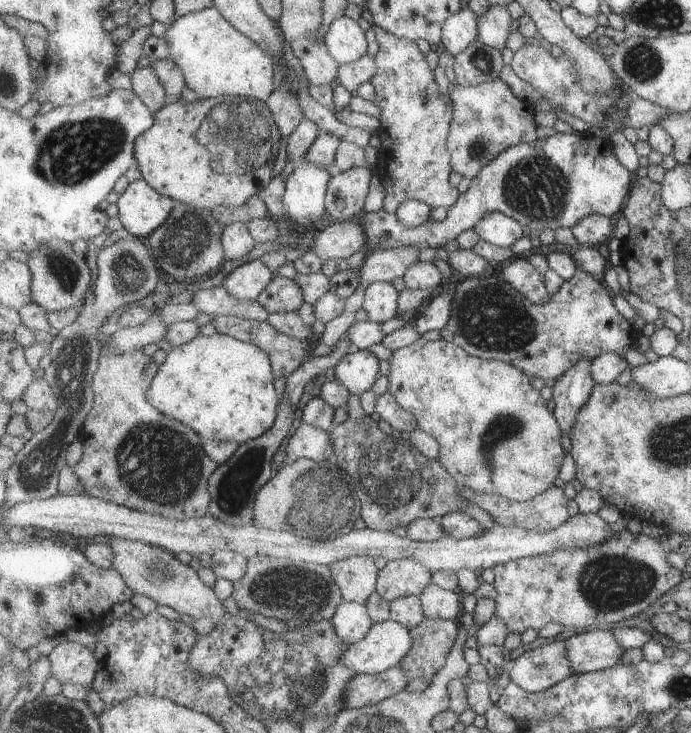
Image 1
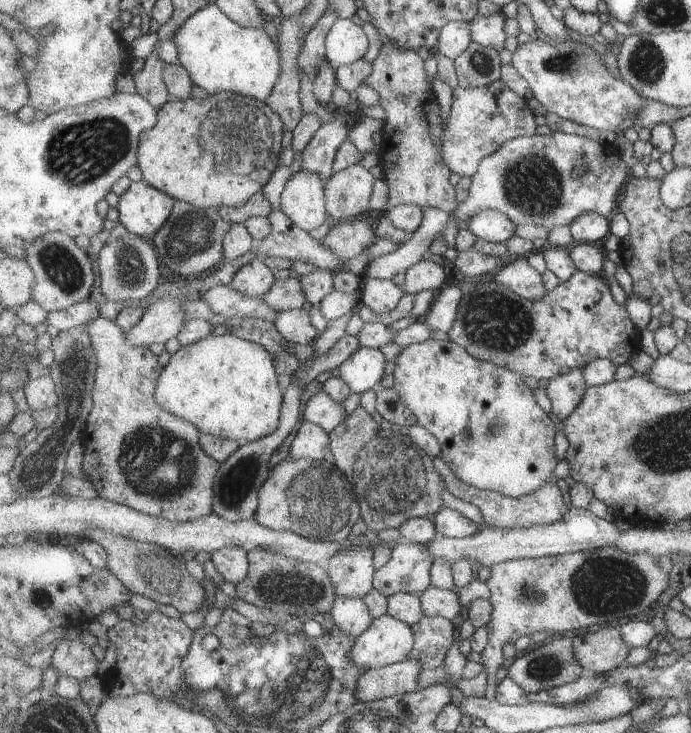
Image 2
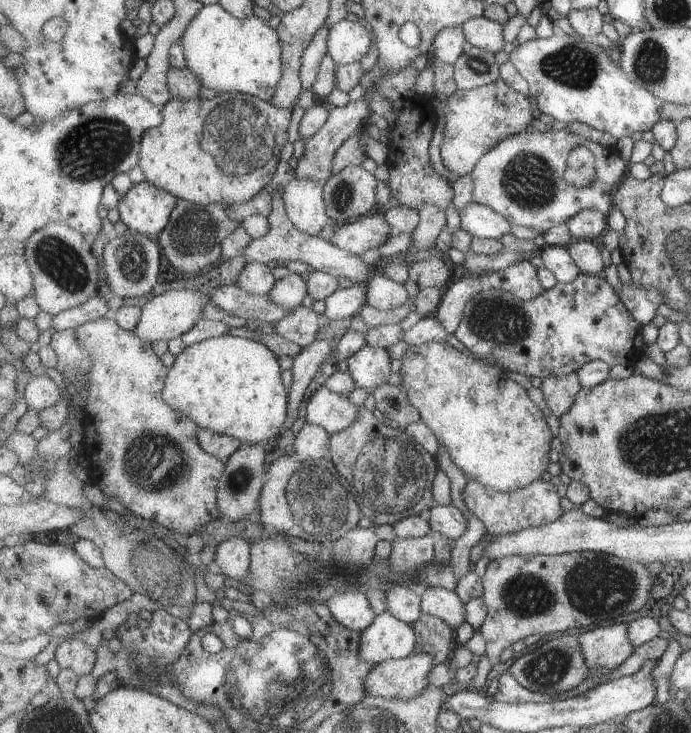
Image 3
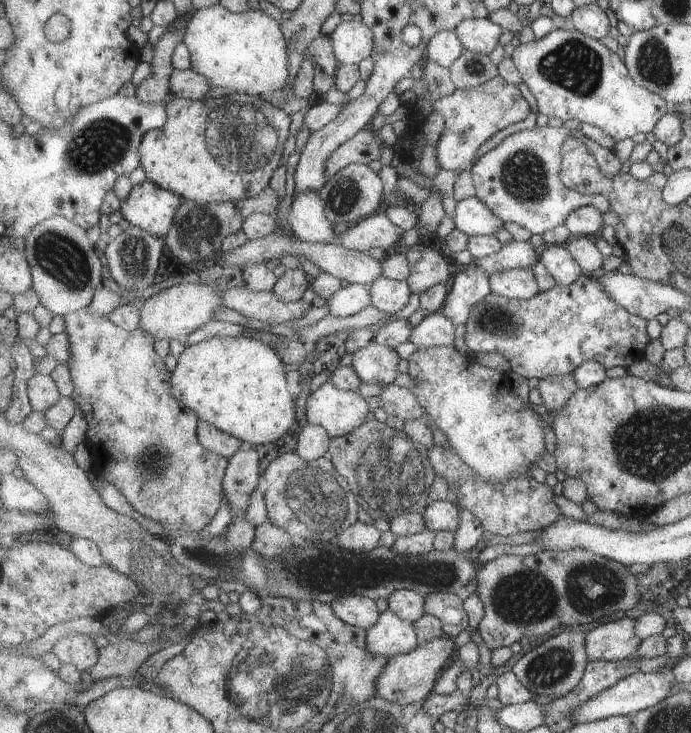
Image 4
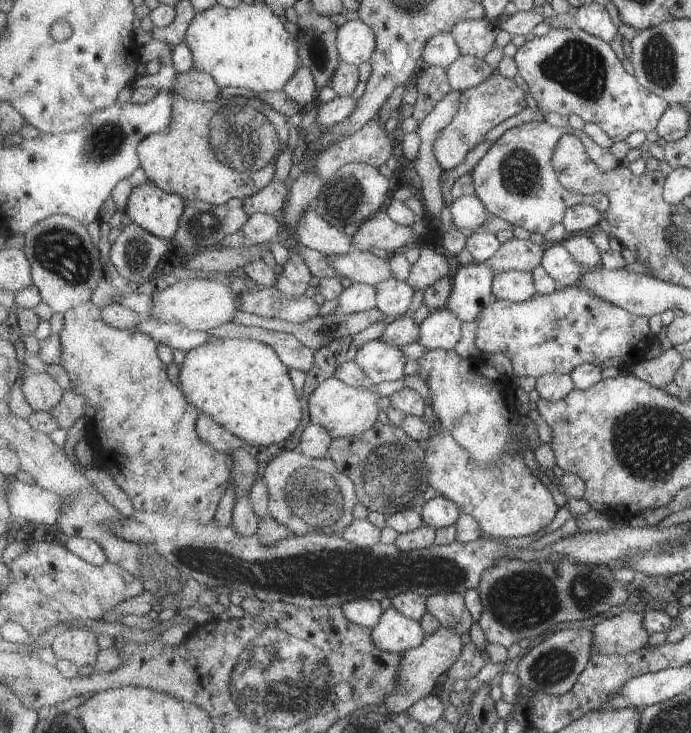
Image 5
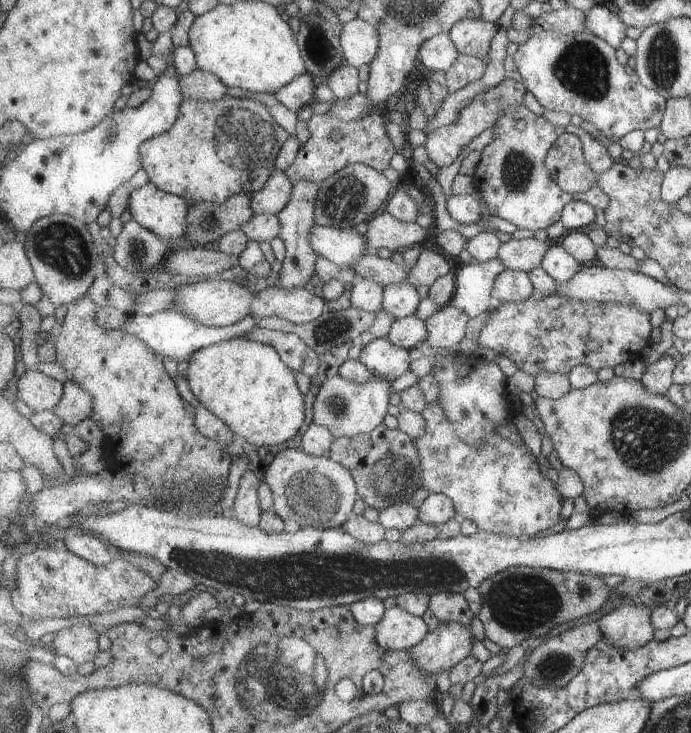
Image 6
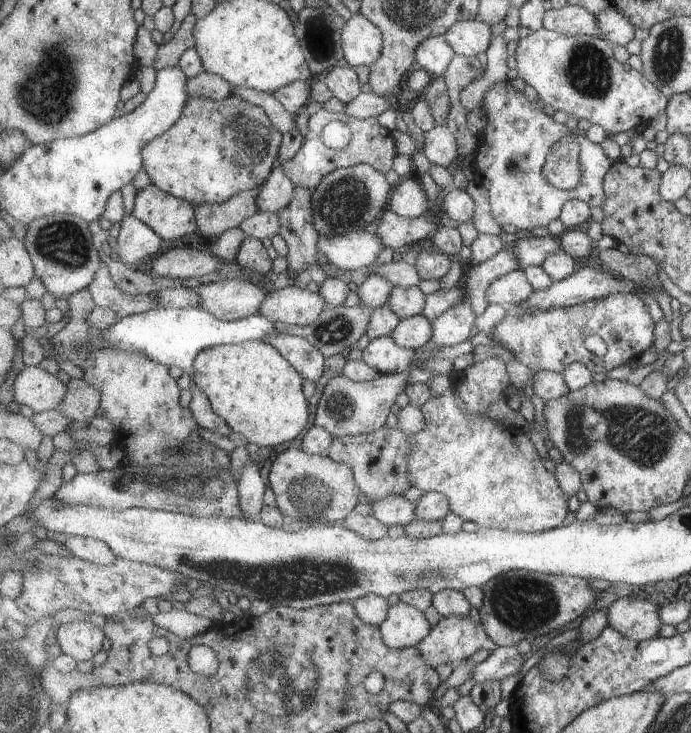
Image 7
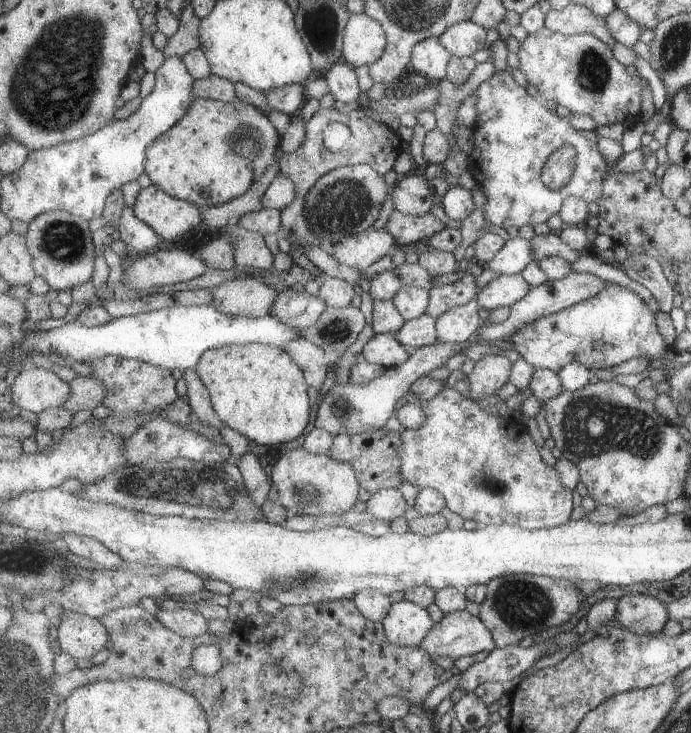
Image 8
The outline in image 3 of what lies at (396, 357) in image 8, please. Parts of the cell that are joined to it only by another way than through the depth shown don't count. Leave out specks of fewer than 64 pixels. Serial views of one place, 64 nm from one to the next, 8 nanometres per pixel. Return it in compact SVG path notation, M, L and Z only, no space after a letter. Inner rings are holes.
M365 345L348 358L347 370L356 382L356 388L373 392L391 378L391 356L381 347Z

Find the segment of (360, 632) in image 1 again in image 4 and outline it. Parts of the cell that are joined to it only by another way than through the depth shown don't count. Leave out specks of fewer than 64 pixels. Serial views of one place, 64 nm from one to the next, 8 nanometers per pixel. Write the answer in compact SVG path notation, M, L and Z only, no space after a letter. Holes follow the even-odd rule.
M347 595L333 601L331 606L335 614L346 623L369 630L380 617L377 602L371 597Z

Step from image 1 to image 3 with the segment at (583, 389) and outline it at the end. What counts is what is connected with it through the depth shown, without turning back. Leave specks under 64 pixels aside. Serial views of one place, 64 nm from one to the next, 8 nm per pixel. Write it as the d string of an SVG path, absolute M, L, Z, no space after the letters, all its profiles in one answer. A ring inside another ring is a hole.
M571 373L544 379L539 390L548 410L560 419L571 410L575 397L582 388L579 375Z

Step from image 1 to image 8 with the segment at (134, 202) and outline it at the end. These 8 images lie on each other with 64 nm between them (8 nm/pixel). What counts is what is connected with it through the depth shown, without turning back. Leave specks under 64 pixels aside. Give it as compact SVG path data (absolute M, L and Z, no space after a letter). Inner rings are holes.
M155 184L140 189L134 211L143 225L153 227L165 240L191 232L202 221L195 203L174 197Z

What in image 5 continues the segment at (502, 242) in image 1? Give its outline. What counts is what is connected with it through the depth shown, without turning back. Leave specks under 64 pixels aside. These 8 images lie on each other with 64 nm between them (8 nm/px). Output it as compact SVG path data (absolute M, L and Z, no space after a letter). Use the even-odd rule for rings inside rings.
M476 194L454 198L449 210L457 229L470 228L472 232L480 232L479 228L491 217L485 203Z

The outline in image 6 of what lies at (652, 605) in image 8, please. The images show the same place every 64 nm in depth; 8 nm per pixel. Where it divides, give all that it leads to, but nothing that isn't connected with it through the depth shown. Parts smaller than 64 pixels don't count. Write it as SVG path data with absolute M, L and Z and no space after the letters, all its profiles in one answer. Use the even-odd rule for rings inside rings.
M623 604L597 622L600 633L621 649L638 649L655 638L652 608Z

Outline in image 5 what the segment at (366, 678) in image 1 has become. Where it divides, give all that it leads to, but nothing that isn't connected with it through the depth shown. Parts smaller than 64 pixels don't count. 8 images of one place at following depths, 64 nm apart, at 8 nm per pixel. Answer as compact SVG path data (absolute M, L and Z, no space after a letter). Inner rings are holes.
M441 626L435 634L427 637L421 643L421 646L403 653L398 668L399 677L397 677L396 689L386 700L389 710L392 713L408 711L416 702L436 692L439 682L445 677L453 664L457 662L457 657L460 657L463 649L464 644L461 636L451 629Z

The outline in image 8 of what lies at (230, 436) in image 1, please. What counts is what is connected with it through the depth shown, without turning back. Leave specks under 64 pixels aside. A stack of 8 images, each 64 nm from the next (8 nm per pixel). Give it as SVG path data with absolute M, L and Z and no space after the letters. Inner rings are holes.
M265 343L229 345L206 350L195 367L209 389L213 408L225 425L257 444L285 444L297 440L311 422L311 400L307 394L308 381L304 370L283 348Z

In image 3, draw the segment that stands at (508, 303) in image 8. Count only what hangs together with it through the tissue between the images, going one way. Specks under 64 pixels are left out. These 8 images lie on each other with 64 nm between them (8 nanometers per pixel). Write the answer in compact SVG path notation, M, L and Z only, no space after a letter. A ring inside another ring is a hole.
M529 257L488 275L491 288L506 290L526 301L533 300L546 291L537 268L529 262Z

